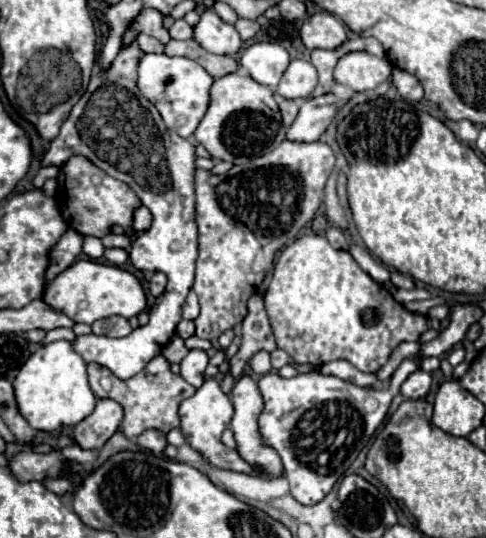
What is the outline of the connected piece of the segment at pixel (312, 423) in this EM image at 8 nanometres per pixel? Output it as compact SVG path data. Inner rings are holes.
M402 361L392 375L390 389L380 393L374 393L370 387L356 387L354 383L338 377L322 375L318 371L302 373L292 379L284 379L276 371L260 377L258 387L264 409L260 413L258 427L262 443L270 445L280 455L284 477L290 483L290 493L302 505L314 505L326 497L332 485L344 475L372 433L384 421L388 405L392 397L400 393L404 379L416 369L416 361Z

